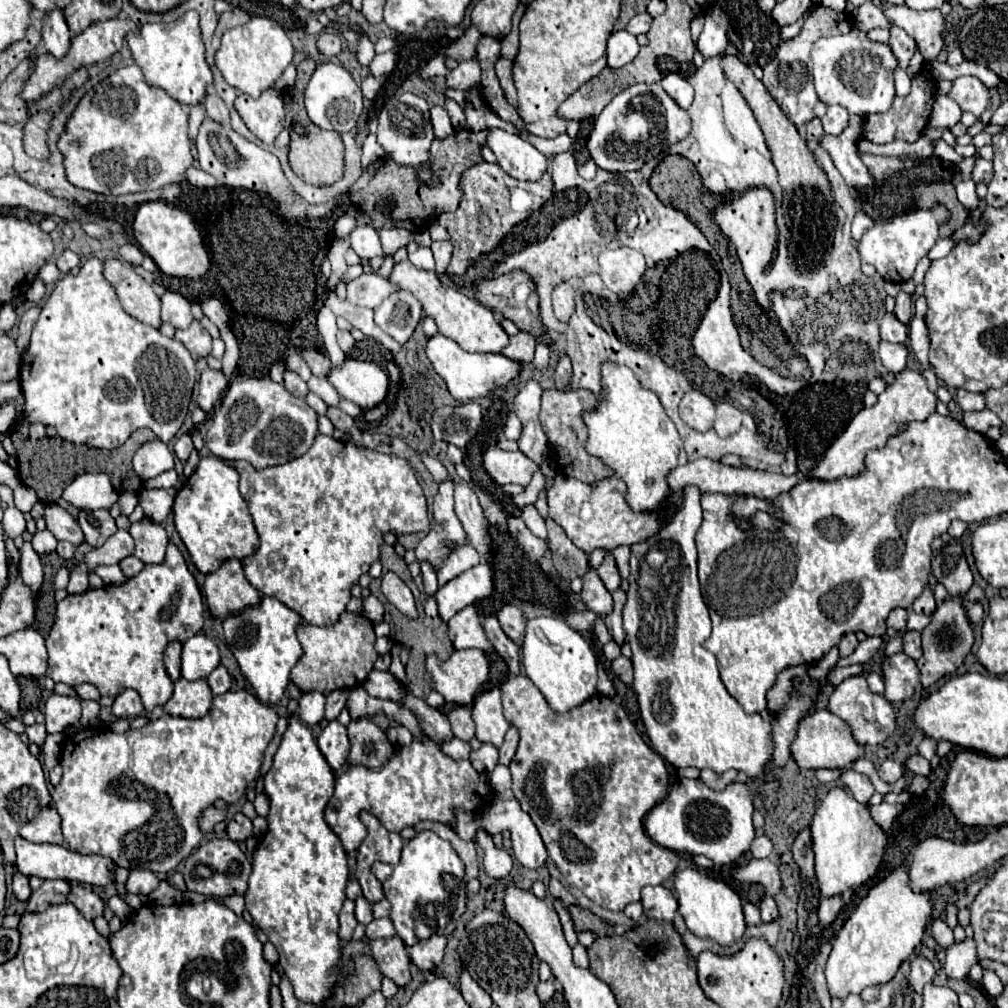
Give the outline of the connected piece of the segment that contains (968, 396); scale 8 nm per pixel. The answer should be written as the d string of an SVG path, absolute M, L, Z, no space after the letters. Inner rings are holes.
M964 388L956 390L956 402L962 410L984 410L984 394L980 392L968 392Z

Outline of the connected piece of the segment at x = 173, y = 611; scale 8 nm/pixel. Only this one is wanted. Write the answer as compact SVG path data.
M170 542L166 546L166 560L162 564L146 564L144 570L140 574L136 574L134 578L126 580L124 584L120 586L102 586L102 588L96 588L96 590L86 590L82 594L68 594L62 602L58 602L56 606L56 618L54 618L54 626L46 638L46 648L48 648L48 676L54 680L54 682L64 682L68 686L76 686L76 684L82 684L82 682L88 682L88 684L94 684L102 696L110 696L110 698L116 698L122 690L126 688L132 688L140 694L142 702L144 702L144 708L148 712L152 712L156 706L162 706L168 702L168 698L172 696L172 680L168 678L166 674L166 668L164 668L164 650L170 642L186 642L190 636L198 634L200 628L204 624L204 604L202 604L202 594L198 590L198 584L194 580L194 576L188 572L188 566L184 562L184 556L182 552L176 548L174 542Z

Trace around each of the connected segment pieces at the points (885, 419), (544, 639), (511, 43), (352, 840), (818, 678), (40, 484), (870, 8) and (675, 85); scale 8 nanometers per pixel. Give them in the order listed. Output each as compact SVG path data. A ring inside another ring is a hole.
M902 370L896 374L896 380L886 386L886 390L878 396L878 402L872 408L862 408L858 416L850 422L846 432L828 448L824 460L812 470L812 478L818 480L836 480L840 476L856 476L864 468L864 454L870 448L880 448L886 440L904 428L910 420L926 420L936 412L936 394L930 392L926 378L918 370Z
M545 607L543 616L528 620L522 644L522 664L526 676L544 694L554 712L568 712L598 692L598 660L590 644L562 616L549 616L549 608Z
M519 4L512 17L512 32L502 40L502 58L514 60L519 48L519 23L526 10L526 5Z
M428 738L412 740L408 746L398 746L392 760L380 770L372 772L362 766L352 766L336 780L334 796L326 806L326 822L332 832L342 840L346 852L352 852L366 838L366 826L358 814L366 808L379 808L383 815L383 826L390 832L400 832L406 826L414 826L422 820L438 820L452 824L452 808L482 810L492 800L492 788L488 776L478 774L470 760L452 760L442 754L440 746Z
M834 646L822 660L818 660L818 662L812 662L810 666L808 666L808 676L814 680L814 682L818 682L818 684L822 684L824 680L826 680L826 676L828 676L828 672L836 666L836 662L838 662L838 658L840 658L840 654L838 654L838 646Z
M138 428L130 434L130 438L120 448L114 448L114 450L90 448L86 444L72 444L68 440L62 440L60 436L56 436L56 438L46 436L40 440L32 440L32 438L20 438L16 432L10 432L10 438L18 450L18 454L16 454L18 476L20 476L22 484L28 488L34 488L40 502L60 504L70 512L70 506L62 498L62 492L78 474L104 472L104 474L110 474L110 480L112 480L112 486L116 488L116 492L120 492L120 494L122 492L138 492L142 488L142 480L132 470L132 456L144 442L150 442L156 436L148 428Z
M871 2L861 5L858 8L855 19L856 24L864 32L868 32L876 27L886 28L887 30L890 28L890 23L883 12Z
M666 74L662 78L662 88L676 100L676 104L684 110L690 108L692 100L694 100L694 88L688 84L686 78L682 78L680 74Z

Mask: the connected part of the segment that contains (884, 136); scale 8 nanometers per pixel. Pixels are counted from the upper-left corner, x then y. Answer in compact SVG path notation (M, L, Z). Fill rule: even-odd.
M928 72L918 74L912 80L912 92L906 98L894 98L894 104L888 112L884 114L870 114L864 120L864 138L876 144L886 144L892 140L906 140L906 142L916 142L922 134L922 130L928 126L928 118L932 112L932 104L934 104L934 80Z

